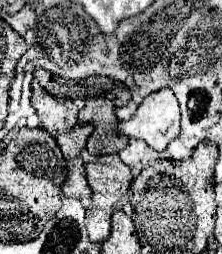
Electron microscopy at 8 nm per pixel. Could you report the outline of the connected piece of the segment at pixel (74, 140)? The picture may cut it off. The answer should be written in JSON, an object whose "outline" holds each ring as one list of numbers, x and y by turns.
{"outline":[[84,123,84,125,74,125,74,129,70,129,66,133,60,133,56,139,64,151,64,157,66,159,72,157,72,151,78,151,78,155,80,155,86,145,86,139,90,137,92,131,94,131,94,127,90,123]]}

